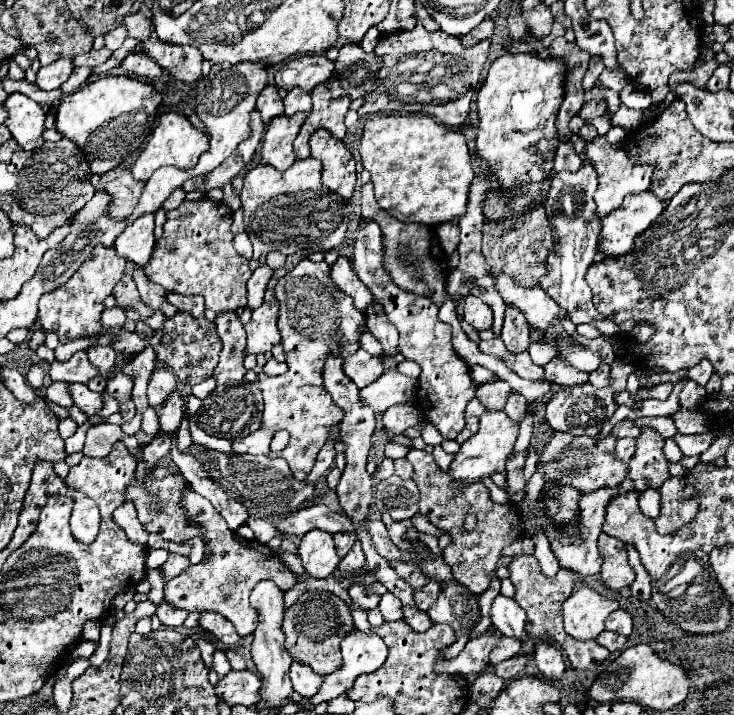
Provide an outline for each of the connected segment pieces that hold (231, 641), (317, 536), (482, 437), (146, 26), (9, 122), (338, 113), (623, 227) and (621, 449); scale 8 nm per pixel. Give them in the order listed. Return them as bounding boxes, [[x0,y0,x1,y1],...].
[[198,610,240,646],[298,530,340,578],[448,412,518,486],[122,12,152,40],[4,92,46,150],[294,84,350,160],[598,194,666,258],[614,438,634,462]]

